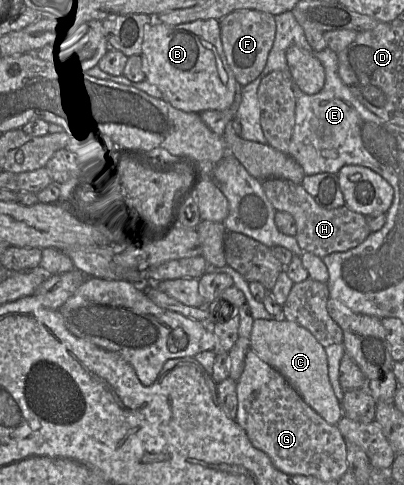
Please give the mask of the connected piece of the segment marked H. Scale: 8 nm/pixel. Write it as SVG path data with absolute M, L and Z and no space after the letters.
M277 178L262 181L265 195L276 211L291 214L297 225L296 240L304 252L320 258L345 252L361 244L371 233L364 215L349 209L346 205L336 209L325 209L303 188L301 184Z

